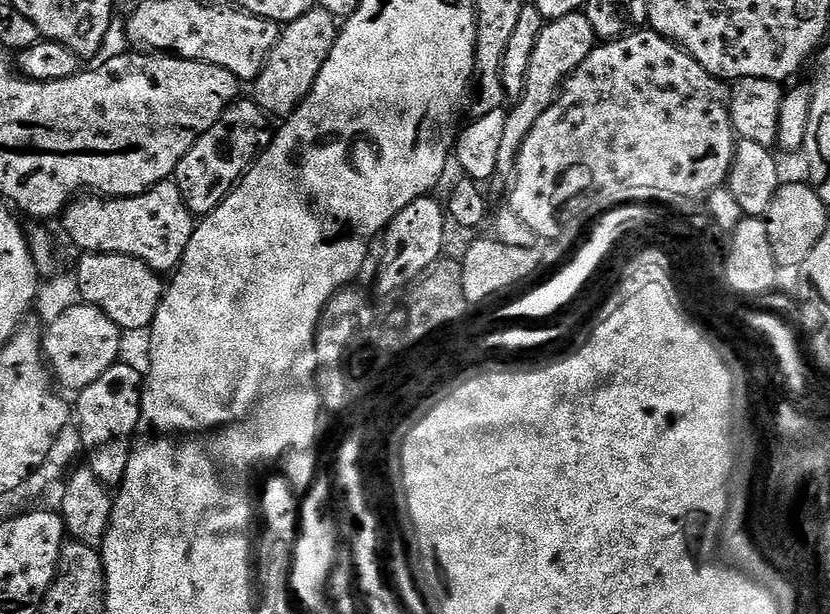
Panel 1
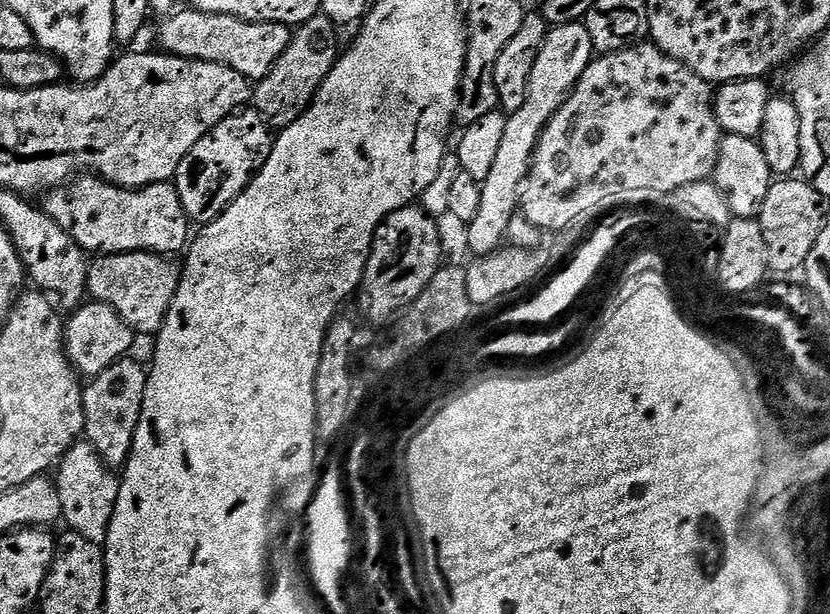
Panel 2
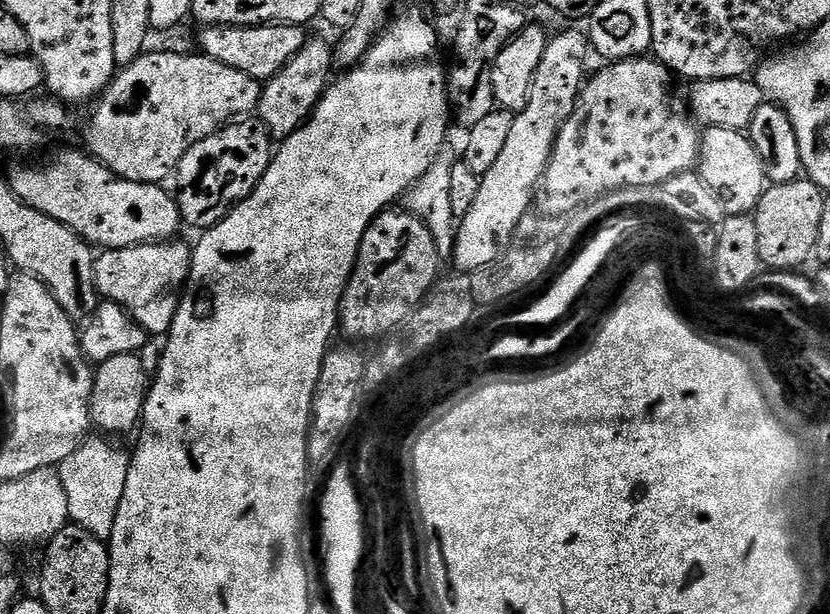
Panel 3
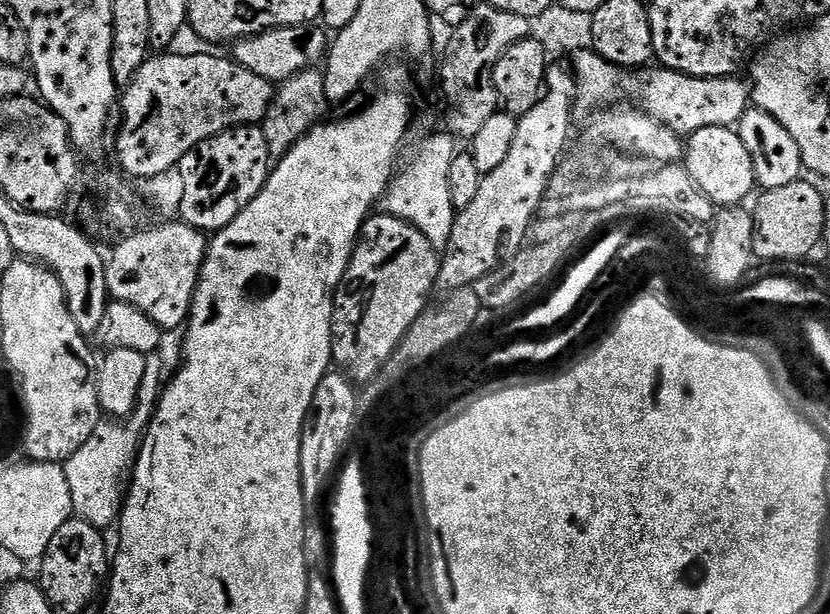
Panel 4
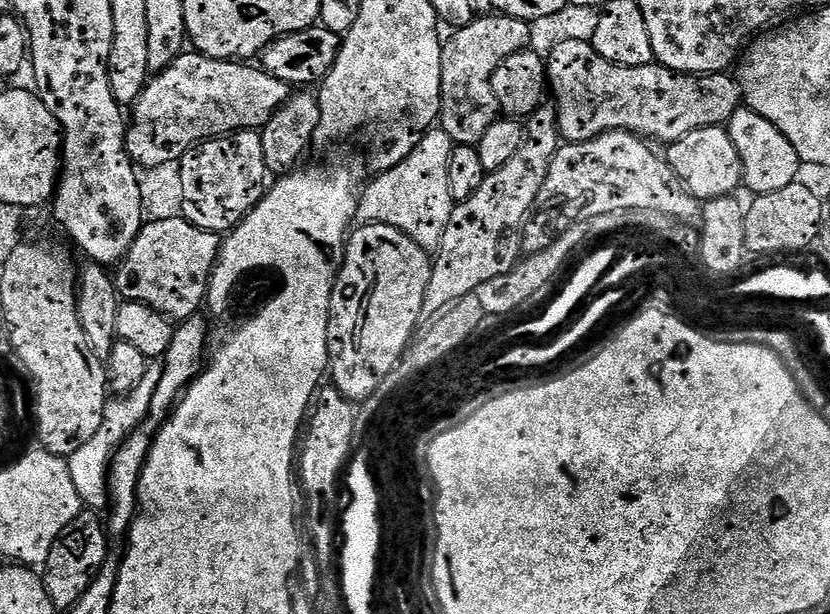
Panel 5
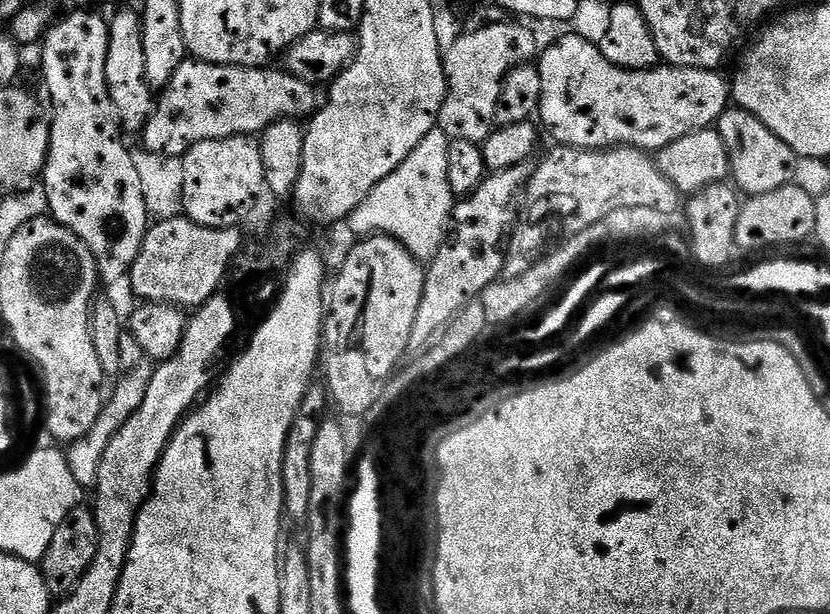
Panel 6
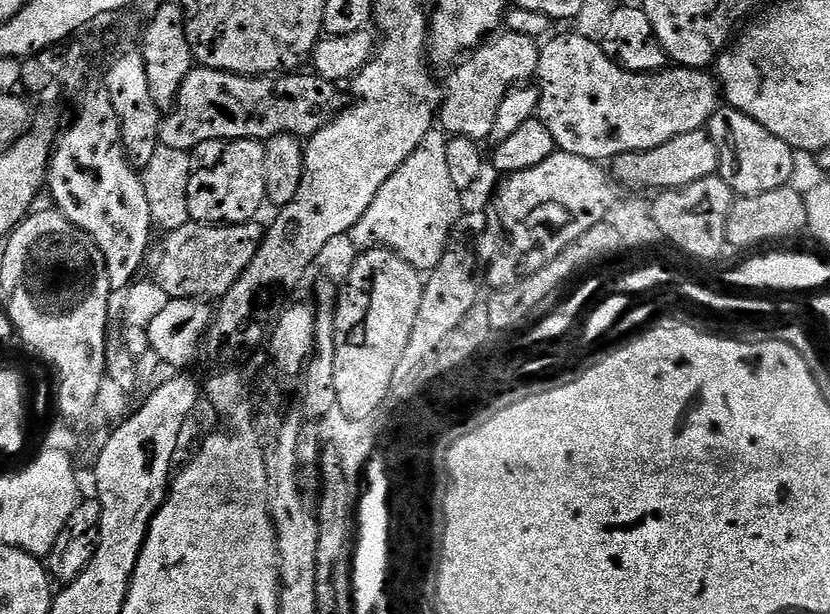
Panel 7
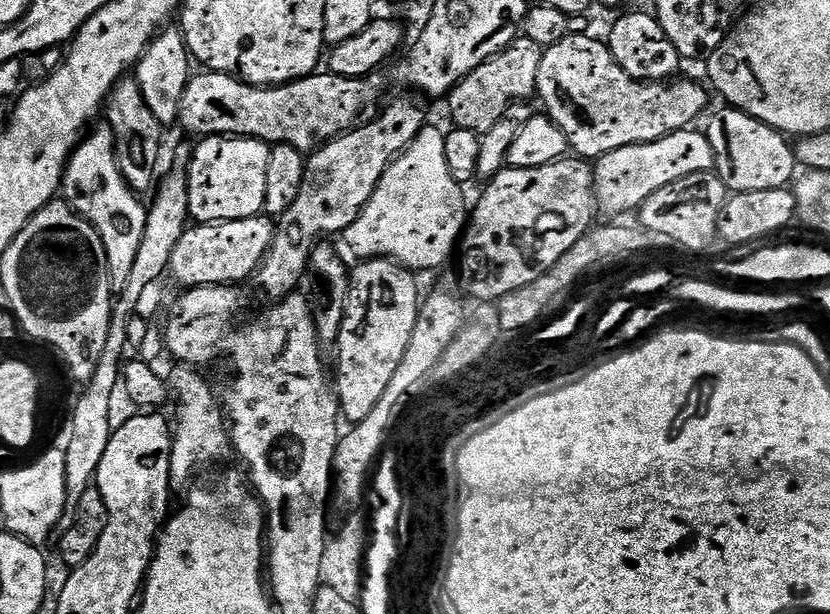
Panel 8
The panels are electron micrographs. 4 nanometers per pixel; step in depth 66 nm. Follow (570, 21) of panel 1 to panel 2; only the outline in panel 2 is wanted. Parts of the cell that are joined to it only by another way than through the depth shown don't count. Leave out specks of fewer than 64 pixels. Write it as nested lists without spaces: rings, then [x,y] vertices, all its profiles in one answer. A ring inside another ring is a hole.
[[[575,20],[569,24],[554,24],[549,27],[542,42],[542,50],[538,50],[534,70],[530,74],[530,90],[526,94],[526,102],[522,102],[519,110],[507,113],[506,130],[502,133],[502,143],[494,166],[480,186],[482,206],[479,207],[474,222],[466,225],[468,248],[473,252],[473,257],[489,256],[505,243],[510,222],[518,215],[520,188],[528,177],[542,130],[546,130],[550,118],[566,102],[578,78],[586,74],[586,66],[590,66],[596,55],[590,30],[586,30],[583,22]]]

